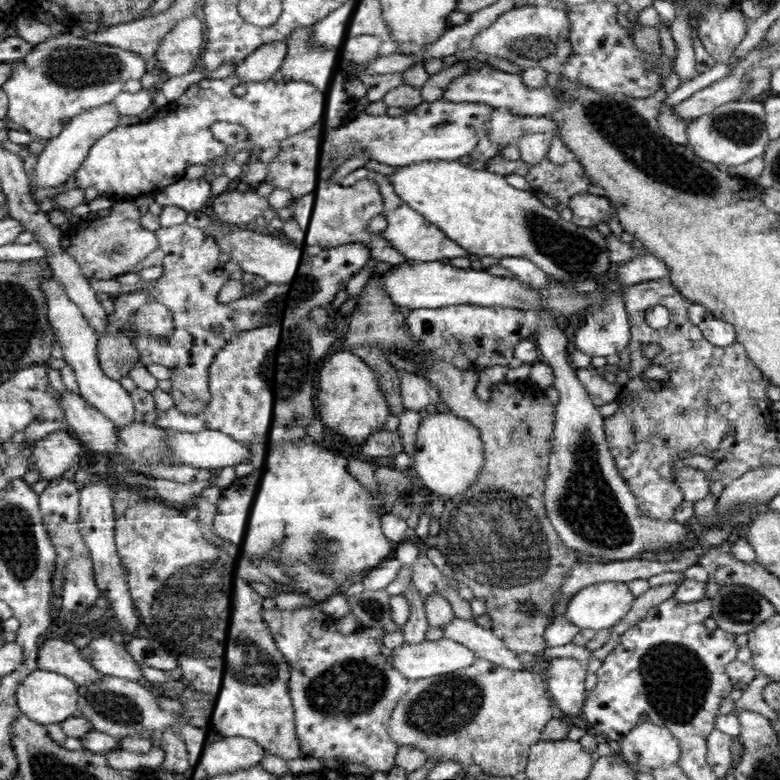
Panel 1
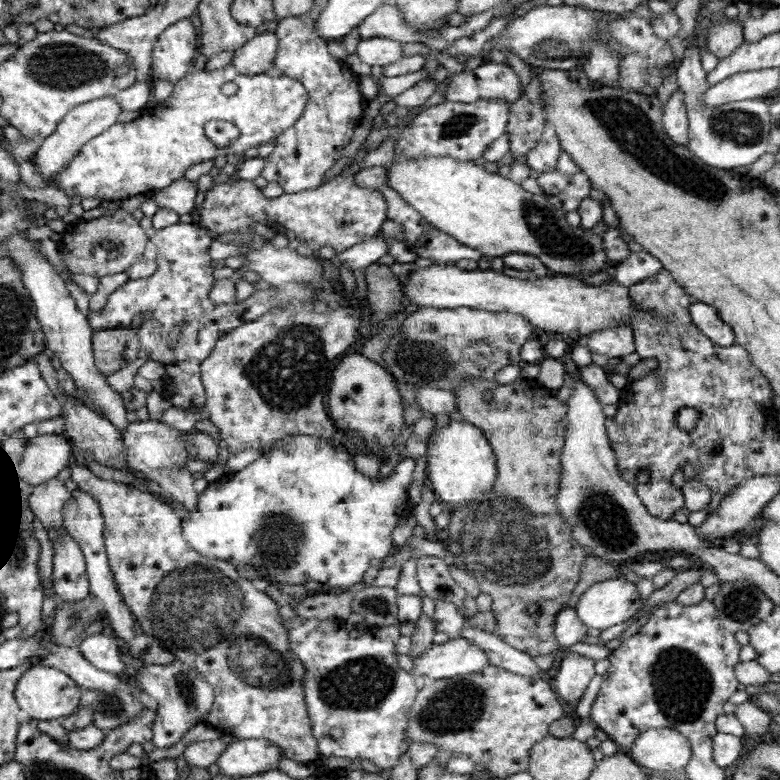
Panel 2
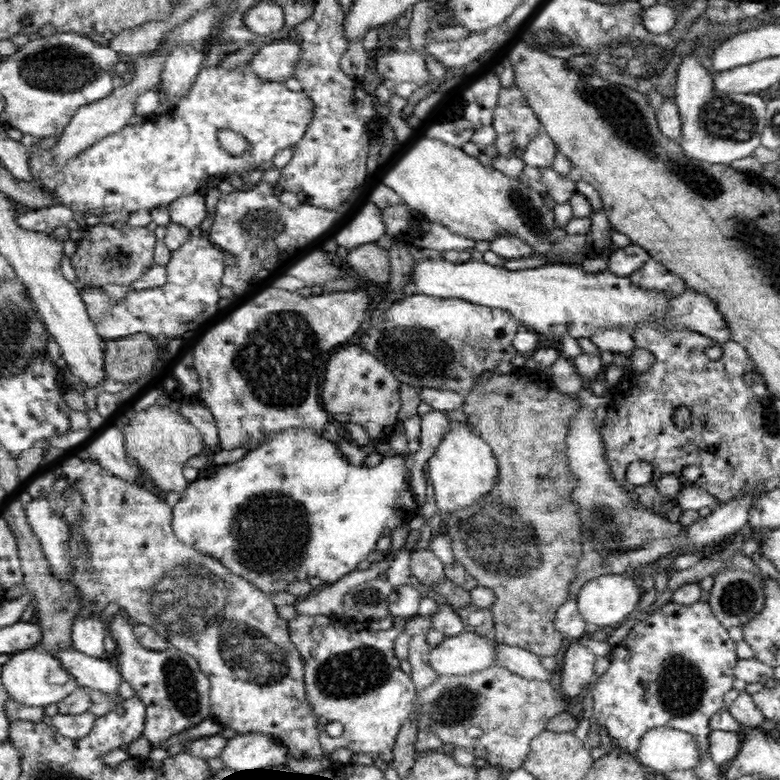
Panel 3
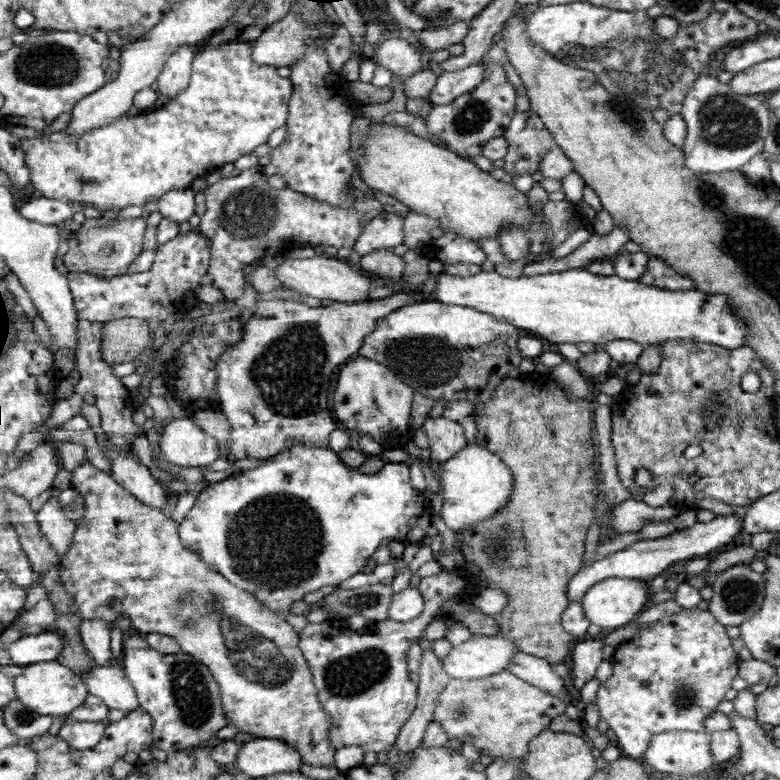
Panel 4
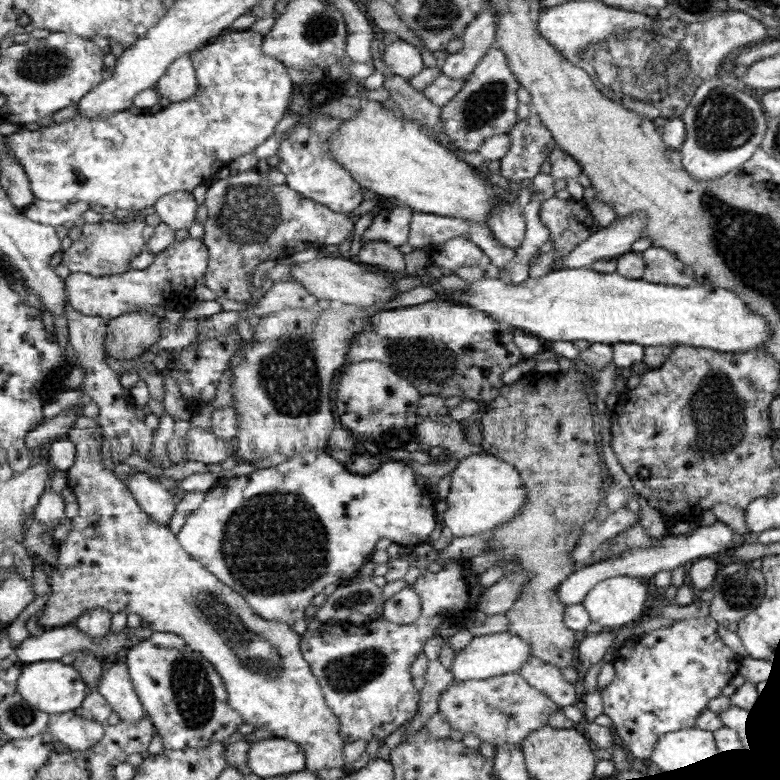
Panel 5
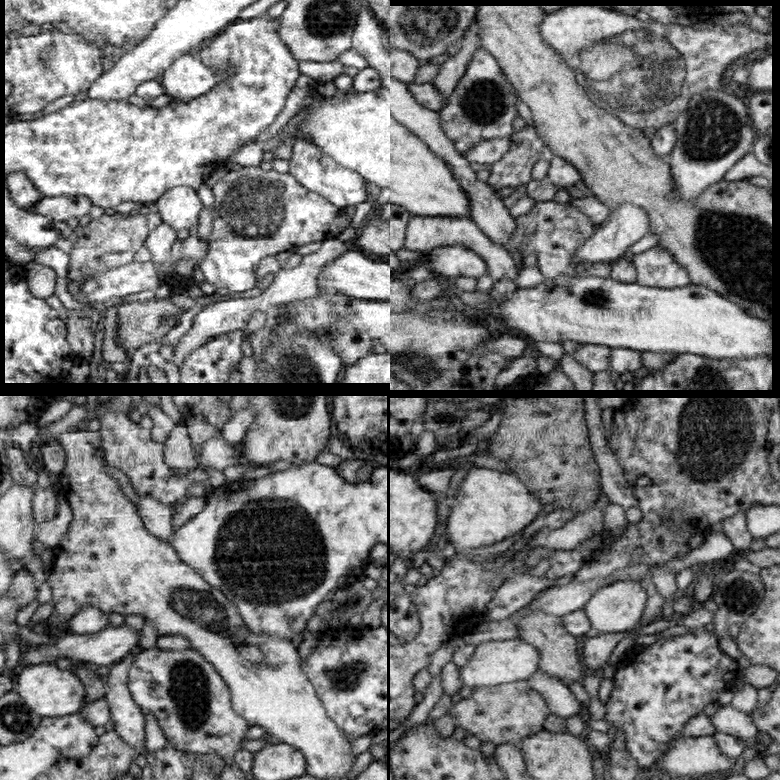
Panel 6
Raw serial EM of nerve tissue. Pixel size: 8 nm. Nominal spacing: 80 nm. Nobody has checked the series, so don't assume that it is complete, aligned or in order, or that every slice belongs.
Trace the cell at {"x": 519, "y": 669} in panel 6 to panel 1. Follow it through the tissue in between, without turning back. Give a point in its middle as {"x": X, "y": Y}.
{"x": 430, "y": 658}

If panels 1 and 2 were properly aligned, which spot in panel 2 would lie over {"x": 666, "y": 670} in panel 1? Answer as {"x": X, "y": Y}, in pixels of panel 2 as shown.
{"x": 670, "y": 671}

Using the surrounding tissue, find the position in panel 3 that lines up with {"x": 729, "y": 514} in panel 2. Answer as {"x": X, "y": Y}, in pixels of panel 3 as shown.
{"x": 727, "y": 512}

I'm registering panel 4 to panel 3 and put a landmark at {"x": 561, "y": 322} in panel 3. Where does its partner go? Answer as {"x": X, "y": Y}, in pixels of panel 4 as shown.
{"x": 567, "y": 328}

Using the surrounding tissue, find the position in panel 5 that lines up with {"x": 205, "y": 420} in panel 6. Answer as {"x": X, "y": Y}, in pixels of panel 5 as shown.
{"x": 209, "y": 415}

